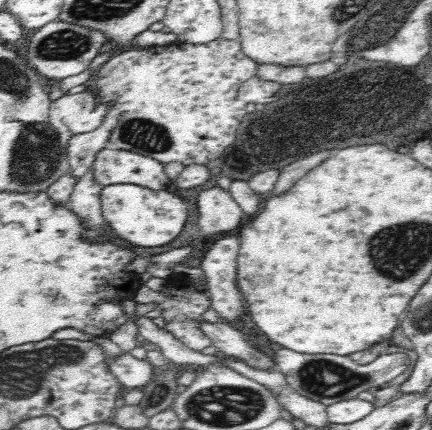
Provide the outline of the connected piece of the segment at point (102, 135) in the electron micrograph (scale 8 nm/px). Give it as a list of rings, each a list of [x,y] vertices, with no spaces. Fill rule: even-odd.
[[[118,109],[113,110],[108,111],[104,116],[101,127],[89,133],[73,135],[69,140],[66,154],[70,168],[77,179],[92,168],[97,153],[108,146],[108,139],[117,125],[117,117],[121,113]]]

